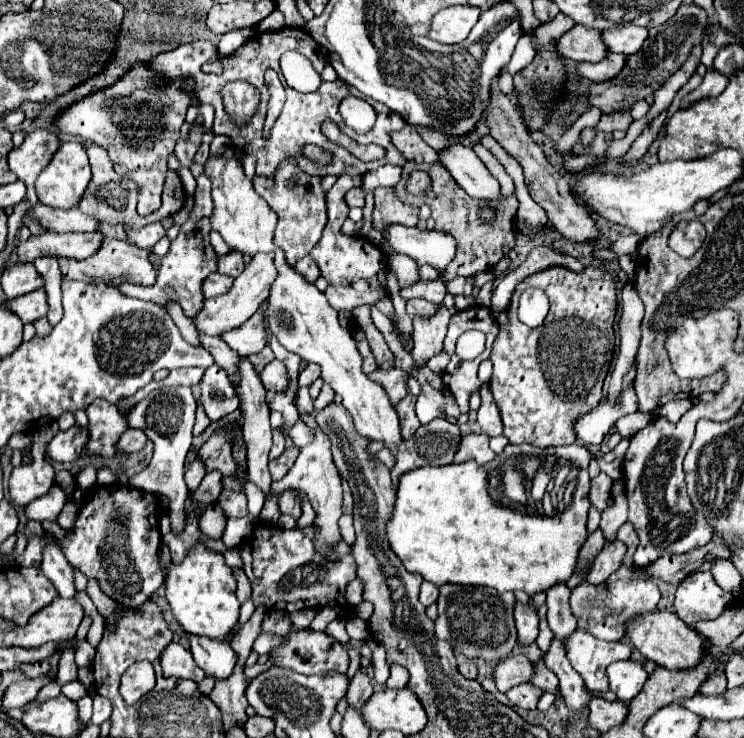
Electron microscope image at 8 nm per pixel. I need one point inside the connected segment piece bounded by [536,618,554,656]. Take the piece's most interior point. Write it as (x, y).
(545, 636)

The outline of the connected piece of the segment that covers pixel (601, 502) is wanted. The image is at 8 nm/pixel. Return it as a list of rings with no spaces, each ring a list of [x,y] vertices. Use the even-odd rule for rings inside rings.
[[[600,473],[596,479],[592,479],[590,503],[592,503],[598,511],[604,511],[604,509],[606,509],[606,499],[610,497],[610,489],[612,489],[612,479],[610,479],[606,473]]]

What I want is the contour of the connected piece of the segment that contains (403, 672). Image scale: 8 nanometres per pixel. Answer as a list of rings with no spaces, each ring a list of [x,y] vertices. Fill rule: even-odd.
[[[392,664],[390,666],[390,679],[388,679],[386,687],[392,687],[392,689],[400,689],[400,687],[404,687],[404,685],[408,683],[408,680],[408,671],[398,664]]]

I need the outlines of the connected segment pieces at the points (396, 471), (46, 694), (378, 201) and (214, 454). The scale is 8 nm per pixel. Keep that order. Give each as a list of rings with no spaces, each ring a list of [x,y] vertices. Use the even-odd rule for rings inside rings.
[[[434,419],[430,425],[422,425],[412,439],[404,441],[404,449],[396,457],[396,465],[391,470],[394,487],[400,475],[426,465],[448,465],[454,461],[462,433],[458,425],[444,419]]]
[[[48,683],[48,685],[44,685],[40,691],[38,691],[38,695],[36,695],[36,699],[32,701],[32,703],[36,703],[36,701],[46,701],[46,699],[52,699],[52,697],[58,697],[60,695],[60,685],[56,683],[56,685],[52,685],[52,683]]]
[[[376,189],[372,220],[374,228],[381,234],[390,223],[414,227],[418,223],[418,209],[402,203],[392,189]]]
[[[212,435],[198,451],[196,457],[204,463],[206,473],[220,471],[222,475],[234,475],[238,471],[238,465],[232,457],[232,439],[226,435]]]

